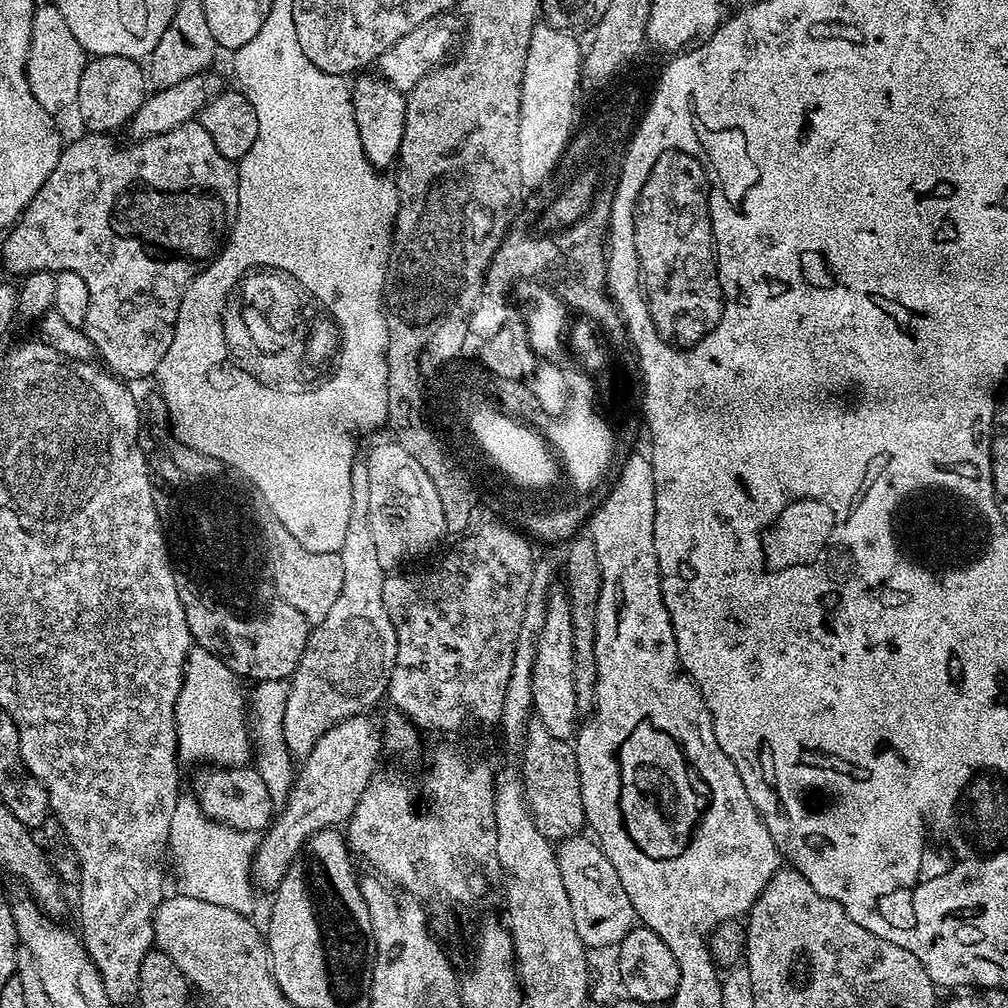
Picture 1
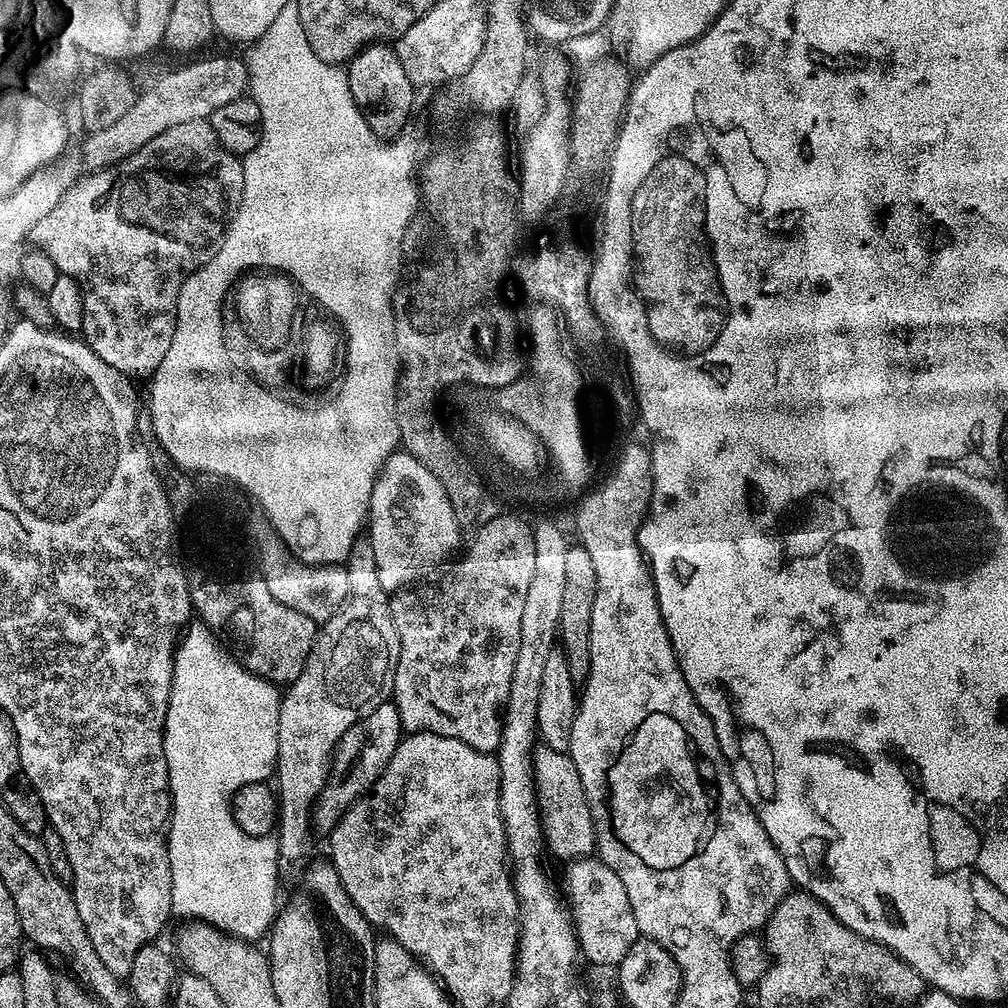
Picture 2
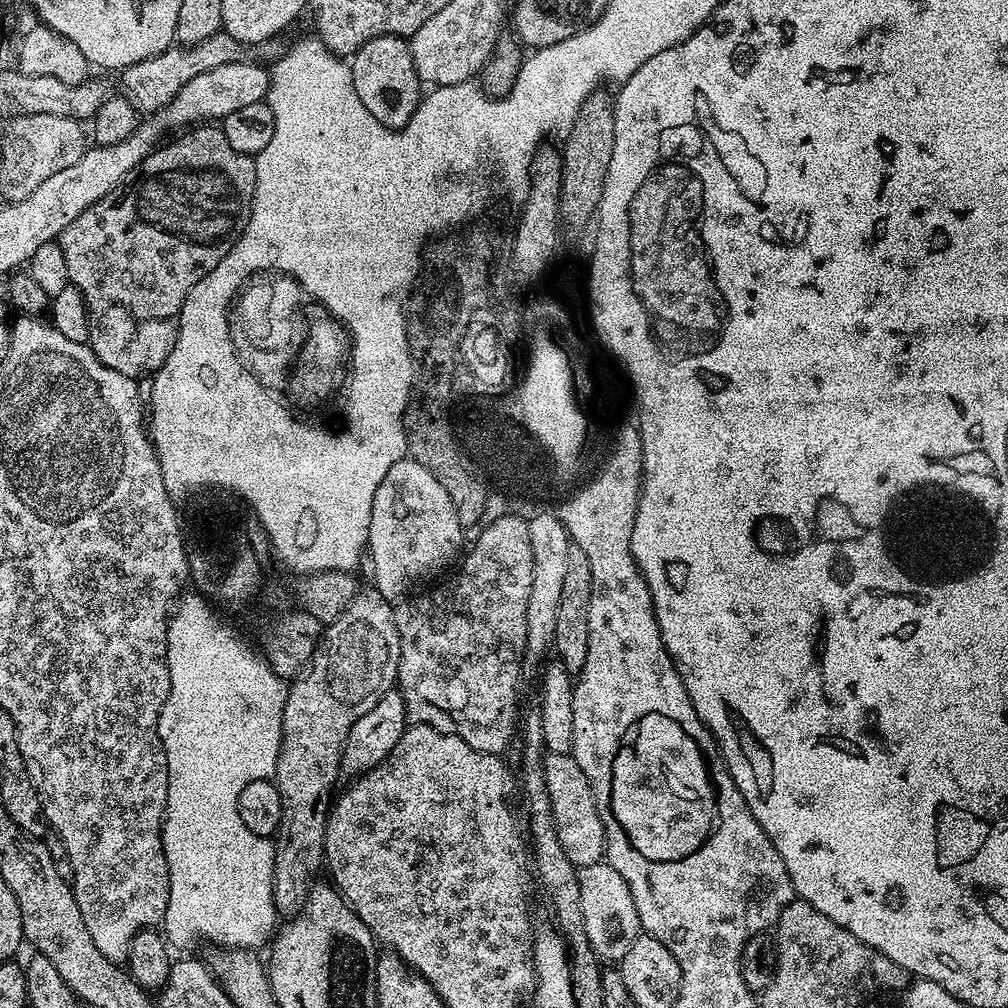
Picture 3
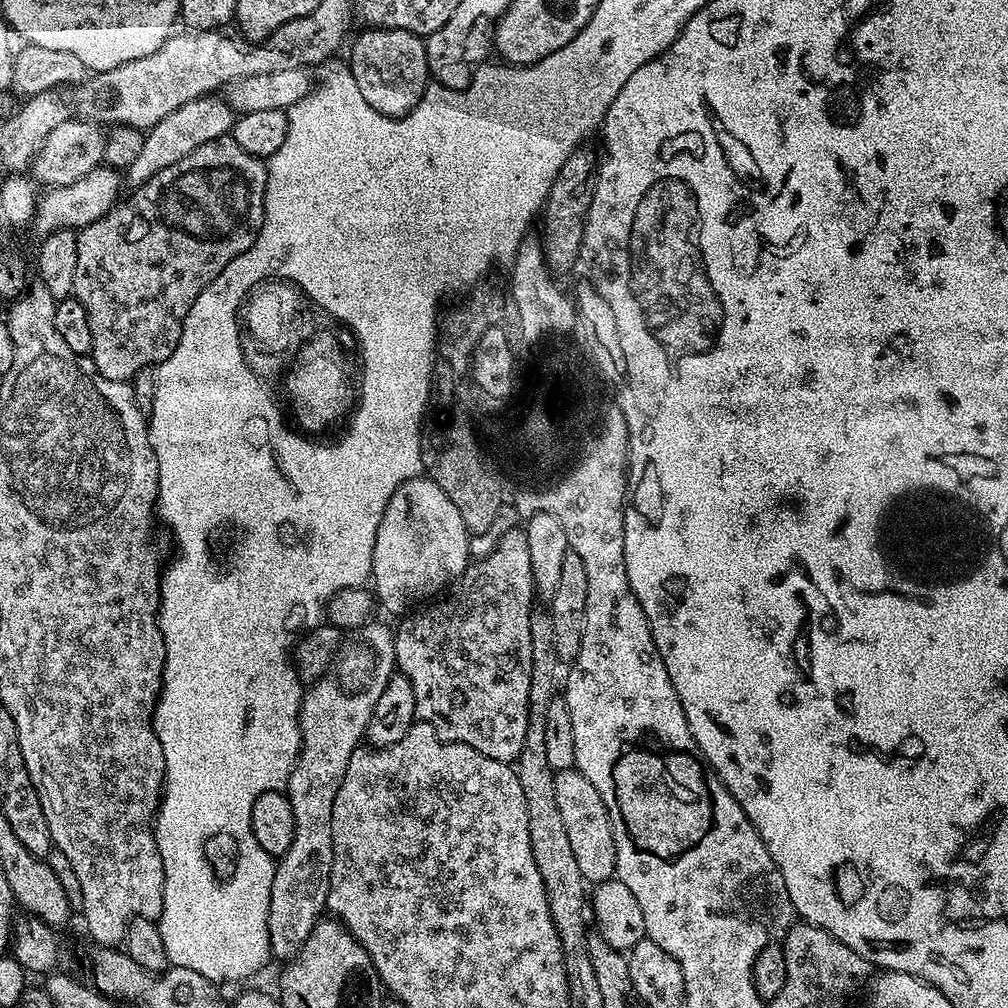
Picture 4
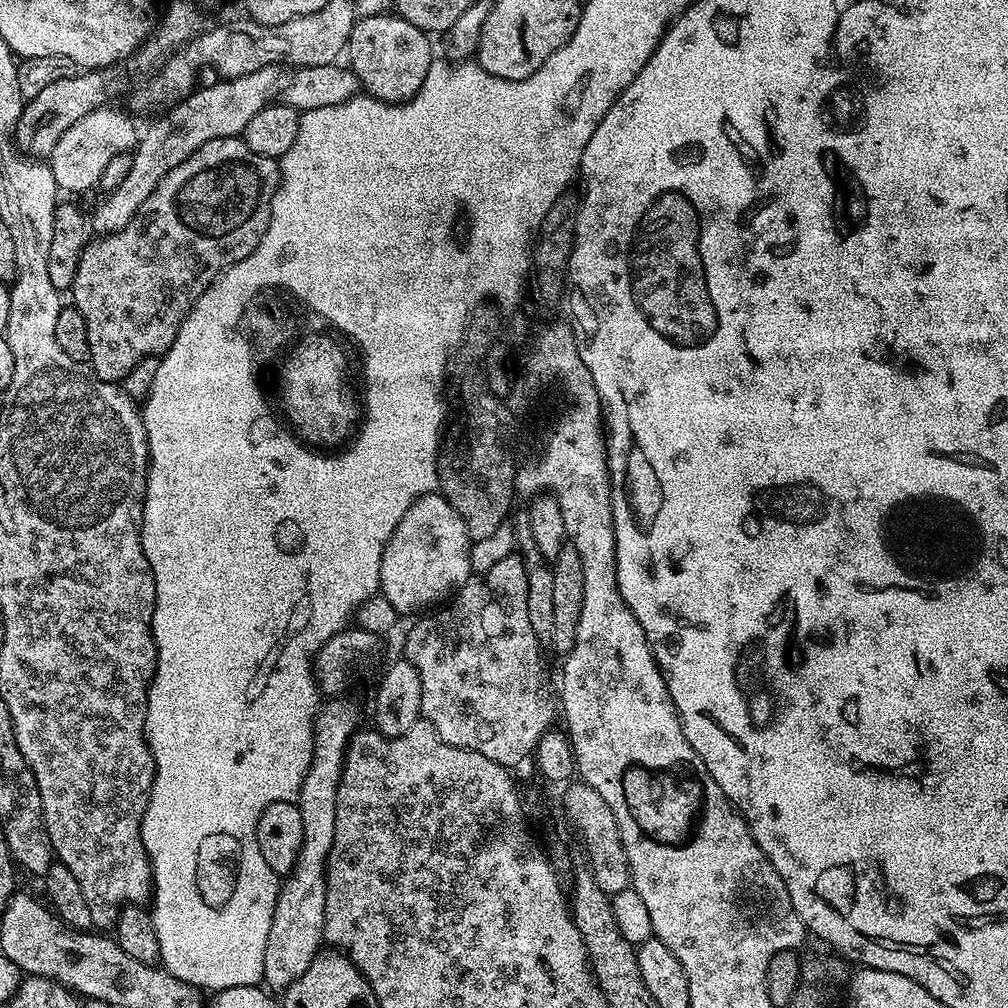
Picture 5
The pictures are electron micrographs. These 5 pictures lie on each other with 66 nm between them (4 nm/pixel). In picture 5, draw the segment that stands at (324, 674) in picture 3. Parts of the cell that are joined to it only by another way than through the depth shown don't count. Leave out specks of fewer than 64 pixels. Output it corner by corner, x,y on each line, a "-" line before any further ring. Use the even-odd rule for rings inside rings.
344,698
329,699
316,714
312,765
302,782
298,797
304,841
291,872
283,877
274,906
274,918
270,922
270,938
266,938
263,983
276,994
283,993
285,988
289,988
295,980
302,978
302,974
306,974
306,966
310,966
310,962
325,943
328,855
336,829
336,795
344,769
344,754
357,728
356,716

